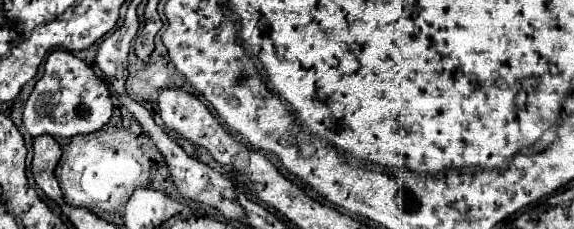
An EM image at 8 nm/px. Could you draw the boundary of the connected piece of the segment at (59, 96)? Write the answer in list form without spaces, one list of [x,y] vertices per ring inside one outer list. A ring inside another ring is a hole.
[[[55,50],[45,62],[45,74],[37,80],[23,110],[23,124],[35,138],[49,134],[53,138],[71,138],[77,134],[91,134],[101,130],[113,114],[111,92],[103,78],[91,66],[67,50]]]

